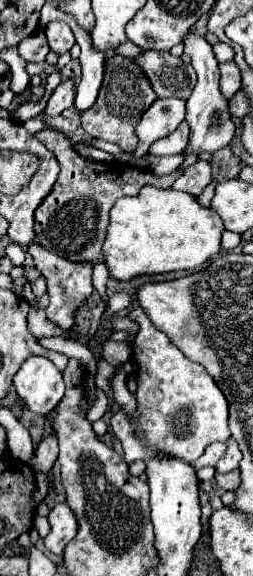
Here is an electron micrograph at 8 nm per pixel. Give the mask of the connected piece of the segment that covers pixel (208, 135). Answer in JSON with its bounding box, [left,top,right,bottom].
[182,31,236,157]

